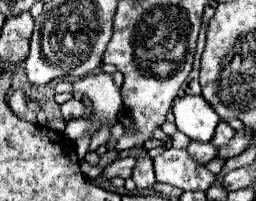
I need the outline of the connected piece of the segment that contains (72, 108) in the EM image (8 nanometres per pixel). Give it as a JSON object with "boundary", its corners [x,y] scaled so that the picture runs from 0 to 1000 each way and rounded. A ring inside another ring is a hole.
{"boundary":[[[305,493],[258,502],[258,522],[242,522],[242,572],[250,572],[250,602],[320,582],[320,572],[328,572],[328,512],[305,502]]]}

